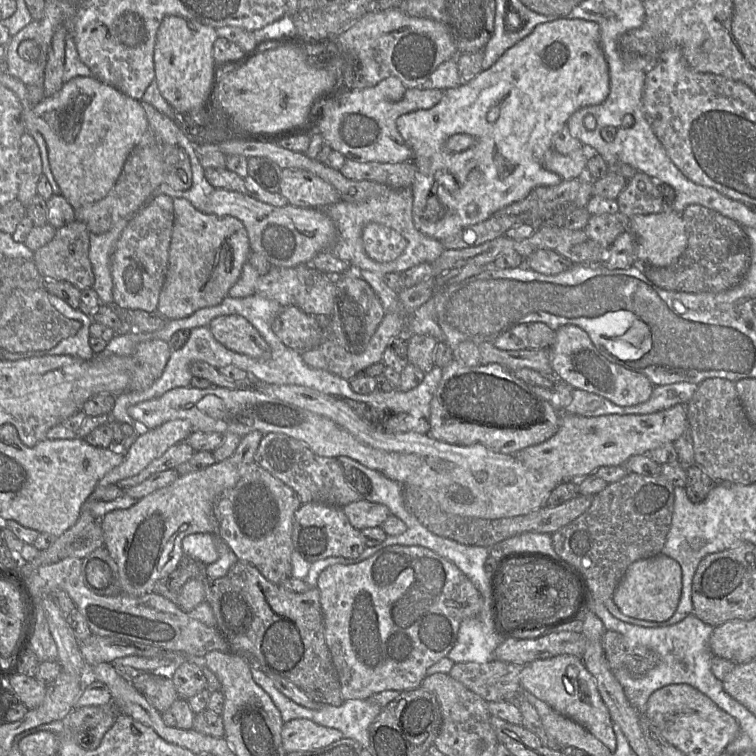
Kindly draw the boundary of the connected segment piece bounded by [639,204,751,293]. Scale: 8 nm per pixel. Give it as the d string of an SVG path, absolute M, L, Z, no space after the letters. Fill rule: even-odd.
M699 204L687 206L682 213L687 247L671 265L639 265L656 286L686 293L720 293L736 287L744 279L751 260L751 243L743 226L717 211Z

